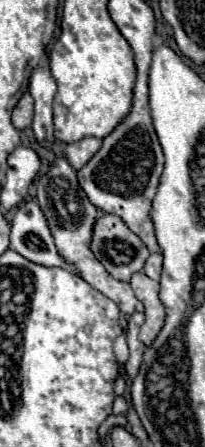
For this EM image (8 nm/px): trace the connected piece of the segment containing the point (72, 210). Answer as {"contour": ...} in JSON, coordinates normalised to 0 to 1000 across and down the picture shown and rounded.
{"contour":[[[288,353],[239,376],[229,394],[239,394],[239,412],[229,412],[229,421],[190,421],[180,447],[190,447],[190,465],[210,470],[210,479],[229,488],[229,501],[239,501],[239,515],[259,523],[288,573],[327,591],[346,591],[376,604],[376,617],[395,617],[434,640],[454,640],[463,649],[483,649],[493,658],[541,667],[580,685],[590,698],[649,702],[649,689],[659,689],[659,698],[698,698],[698,680],[659,667],[639,640],[620,631],[590,631],[590,626],[532,617],[532,609],[454,573],[454,564],[434,555],[434,537],[454,528],[454,501],[463,501],[483,479],[473,479],[473,465],[415,438],[415,430],[385,421],[366,376],[346,376],[346,367],[327,358]]]}

